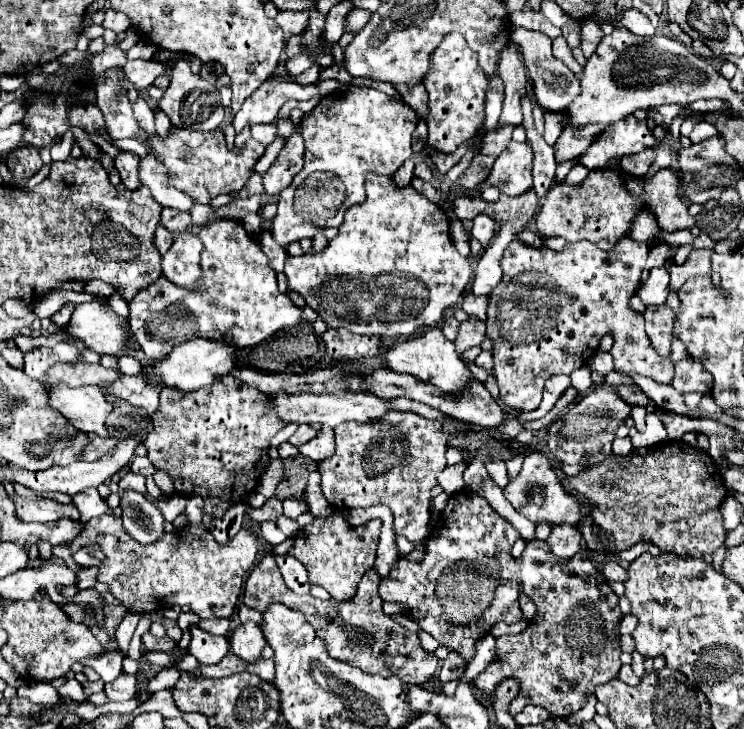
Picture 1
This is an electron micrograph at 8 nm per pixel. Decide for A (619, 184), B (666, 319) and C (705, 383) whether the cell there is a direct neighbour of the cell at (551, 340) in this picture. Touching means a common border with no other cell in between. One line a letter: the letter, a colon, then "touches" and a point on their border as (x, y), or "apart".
A: touches (596, 245)
B: touches (650, 339)
C: touches (673, 374)

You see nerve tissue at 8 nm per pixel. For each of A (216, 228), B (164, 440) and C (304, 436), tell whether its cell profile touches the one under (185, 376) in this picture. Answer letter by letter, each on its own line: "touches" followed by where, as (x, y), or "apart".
A: touches (204, 338)
B: touches (194, 389)
C: apart

